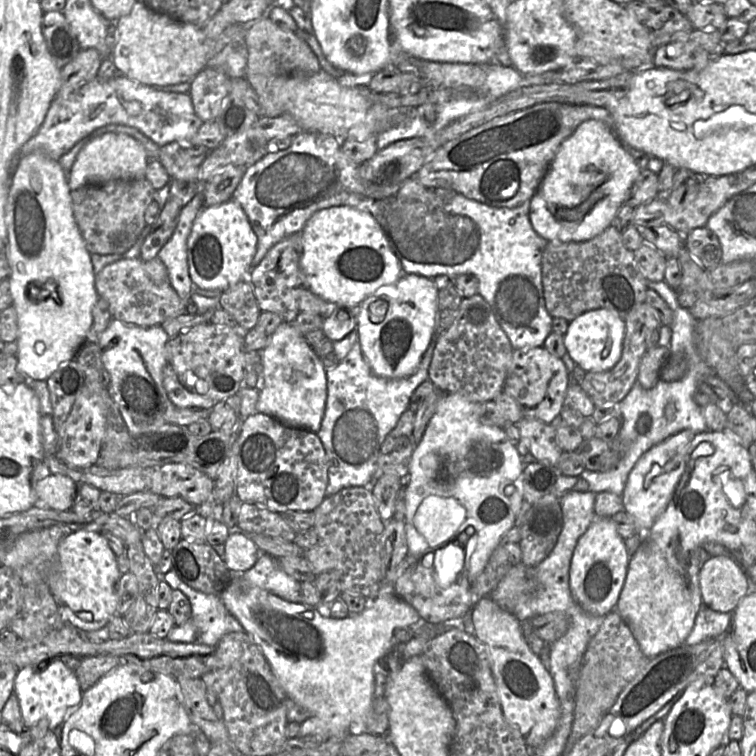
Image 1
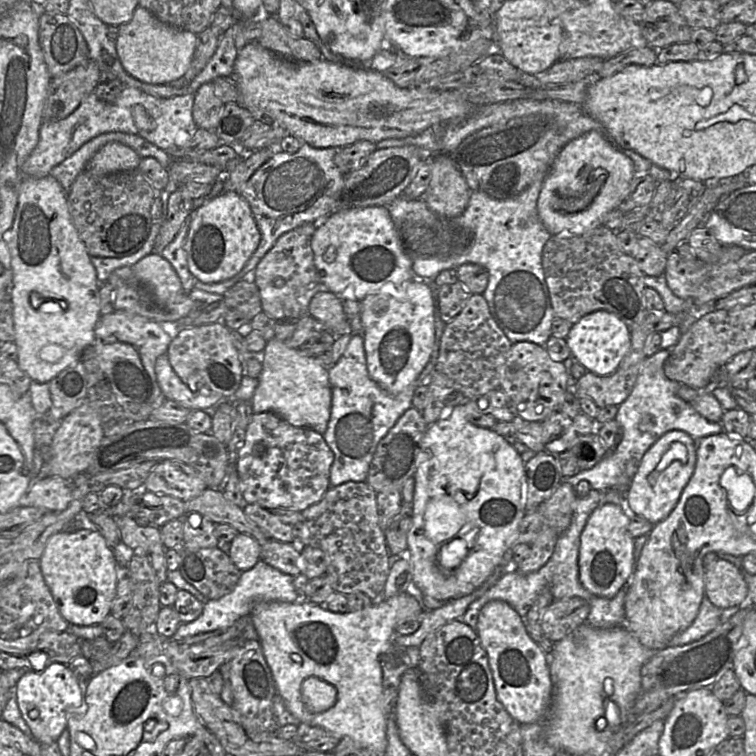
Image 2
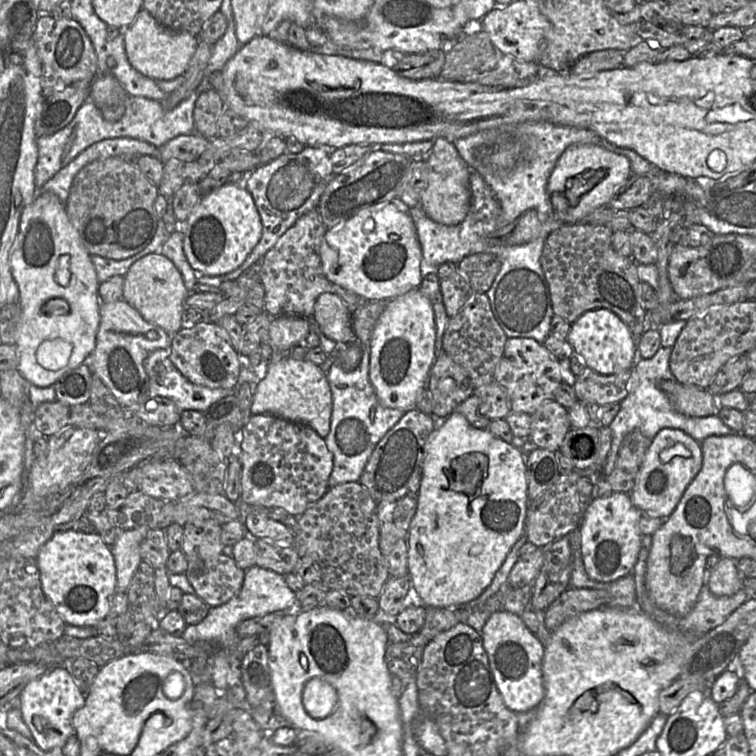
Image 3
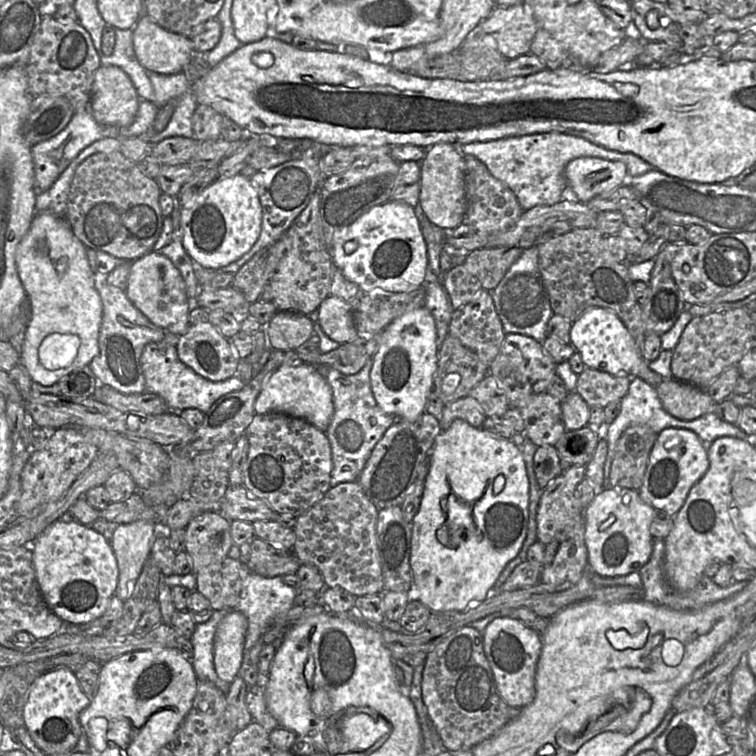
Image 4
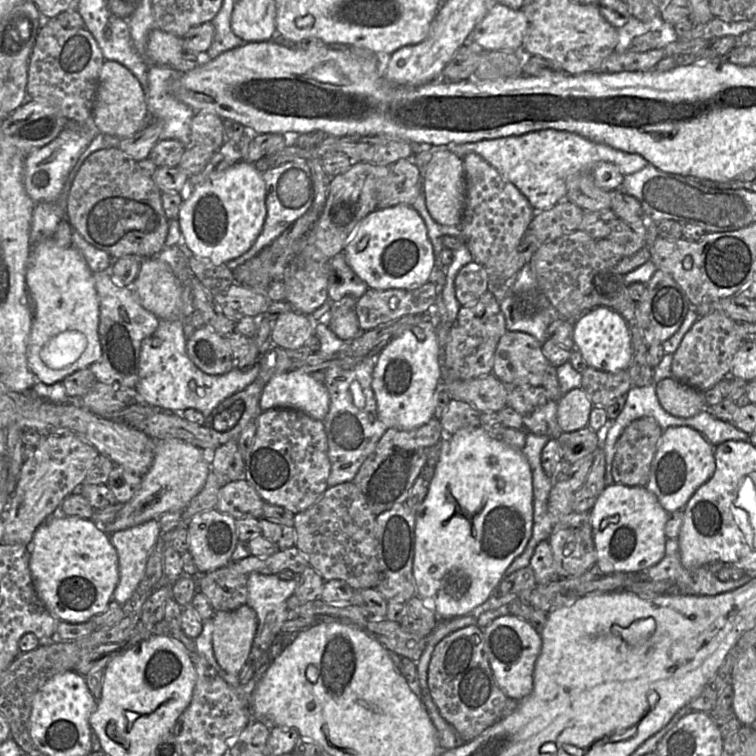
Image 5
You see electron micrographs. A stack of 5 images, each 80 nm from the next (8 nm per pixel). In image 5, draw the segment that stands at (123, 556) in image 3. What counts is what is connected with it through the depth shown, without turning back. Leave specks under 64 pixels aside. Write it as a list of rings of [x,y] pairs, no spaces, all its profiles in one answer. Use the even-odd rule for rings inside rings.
[[[152,519],[137,526],[113,532],[110,535],[110,540],[117,551],[119,568],[119,581],[112,600],[123,605],[130,599],[145,574],[149,555],[161,534],[158,519]]]

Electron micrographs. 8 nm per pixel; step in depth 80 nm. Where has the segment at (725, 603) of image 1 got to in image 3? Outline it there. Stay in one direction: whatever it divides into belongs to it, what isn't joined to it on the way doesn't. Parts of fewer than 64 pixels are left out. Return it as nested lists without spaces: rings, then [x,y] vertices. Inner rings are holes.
[[[721,558],[716,567],[707,575],[707,585],[716,596],[732,596],[743,588],[742,574],[735,559]]]

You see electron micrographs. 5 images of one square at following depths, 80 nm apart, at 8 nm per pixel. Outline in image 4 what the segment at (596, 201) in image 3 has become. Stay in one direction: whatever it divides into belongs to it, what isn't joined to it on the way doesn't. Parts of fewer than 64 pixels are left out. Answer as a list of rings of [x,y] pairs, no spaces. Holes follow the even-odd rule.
[[[579,157],[567,163],[564,175],[579,202],[608,193],[629,177],[624,163],[598,157]]]

